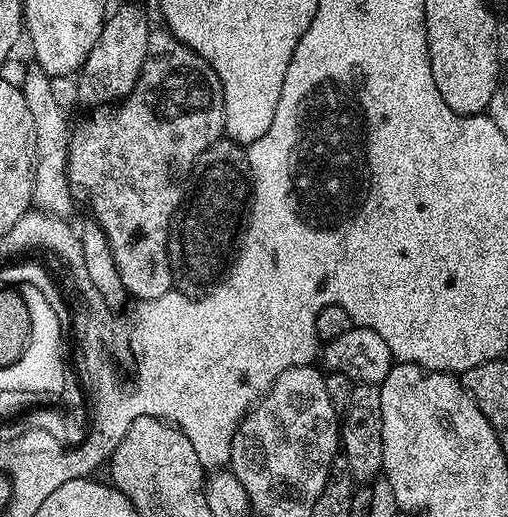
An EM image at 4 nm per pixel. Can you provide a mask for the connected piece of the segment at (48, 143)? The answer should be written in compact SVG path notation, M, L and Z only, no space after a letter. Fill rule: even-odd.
M37 64L27 65L26 79L21 86L24 101L32 112L32 125L36 127L36 160L34 161L34 183L32 184L33 205L43 214L53 214L55 218L69 219L75 203L69 186L66 185L66 144L72 129L66 123L66 110L54 91L55 79L47 76Z

